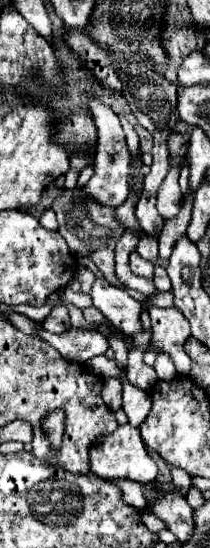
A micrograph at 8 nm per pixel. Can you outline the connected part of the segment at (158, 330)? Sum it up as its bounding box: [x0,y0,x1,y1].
[147,303,191,375]

